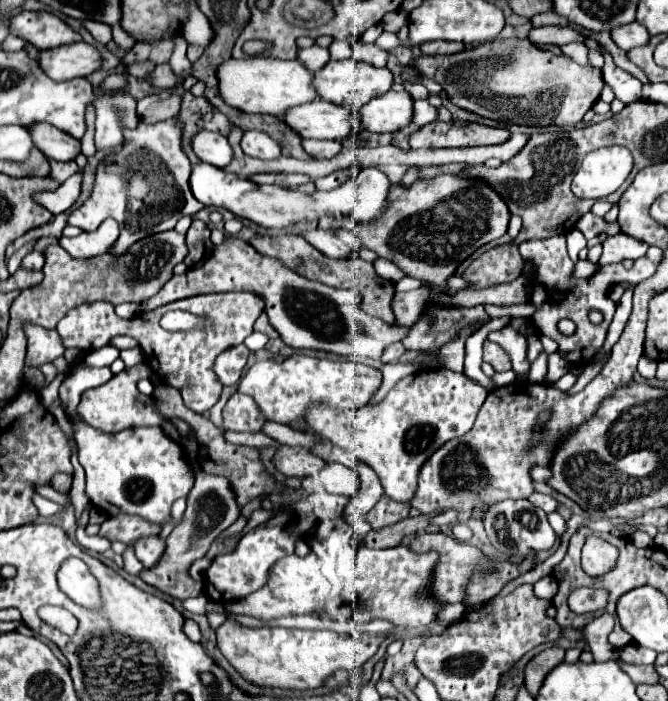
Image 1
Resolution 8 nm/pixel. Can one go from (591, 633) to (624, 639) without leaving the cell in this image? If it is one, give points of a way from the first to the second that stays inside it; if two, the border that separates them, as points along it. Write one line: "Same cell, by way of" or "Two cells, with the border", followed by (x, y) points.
Two cells, with the border (616, 620), (614, 629), (612, 630), (612, 633), (609, 635), (608, 642), (613, 646), (613, 649), (618, 649), (619, 651)

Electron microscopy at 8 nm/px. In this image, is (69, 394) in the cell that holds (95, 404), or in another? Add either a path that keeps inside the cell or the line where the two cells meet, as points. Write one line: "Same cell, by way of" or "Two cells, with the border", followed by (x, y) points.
Two cells, with the border (101, 386), (88, 388), (82, 394), (80, 403), (76, 408), (76, 416), (80, 419)

